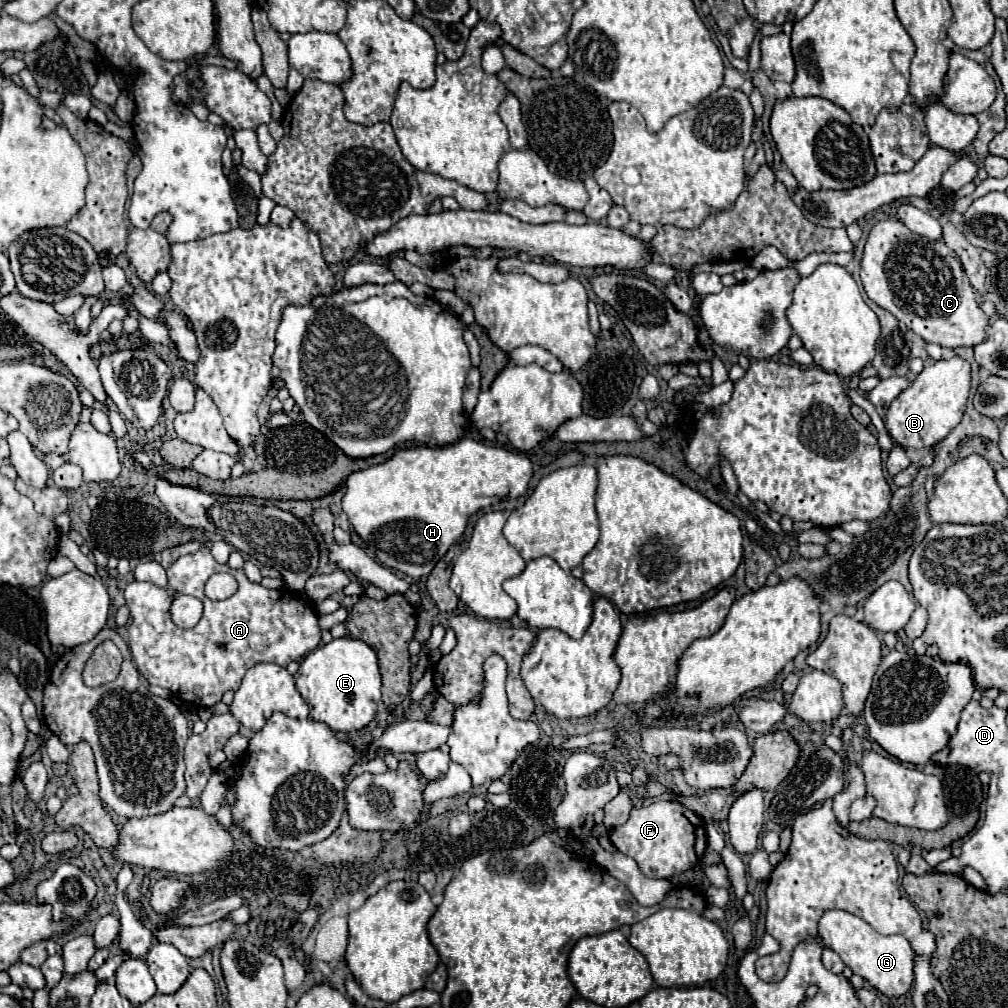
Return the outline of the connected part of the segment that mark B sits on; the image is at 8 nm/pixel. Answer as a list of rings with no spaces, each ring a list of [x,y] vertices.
[[[958,355],[926,363],[920,375],[904,389],[886,413],[886,429],[894,441],[912,449],[932,449],[960,423],[970,393],[970,363]]]

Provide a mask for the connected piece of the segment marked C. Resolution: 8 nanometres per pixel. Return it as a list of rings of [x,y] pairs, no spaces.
[[[884,219],[876,223],[868,235],[864,257],[862,257],[862,285],[866,295],[882,309],[890,311],[900,323],[904,323],[910,331],[920,335],[924,341],[936,343],[940,347],[956,349],[956,347],[974,347],[986,341],[986,329],[990,325],[990,317],[980,309],[974,289],[968,283],[968,277],[962,269],[956,253],[946,247],[944,241],[930,241],[922,235],[912,233],[898,219]]]

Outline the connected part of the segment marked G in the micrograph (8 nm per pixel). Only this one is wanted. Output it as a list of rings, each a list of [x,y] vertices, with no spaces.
[[[826,911],[818,923],[822,943],[836,951],[838,957],[856,975],[868,981],[876,991],[886,997],[902,997],[910,991],[914,983],[912,971],[912,947],[902,935],[880,935],[864,919],[846,911]]]

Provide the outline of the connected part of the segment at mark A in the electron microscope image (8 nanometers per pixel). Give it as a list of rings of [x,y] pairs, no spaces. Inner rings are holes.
[[[202,545],[192,555],[180,557],[176,563],[168,567],[168,587],[166,589],[154,587],[152,583],[132,581],[126,587],[124,597],[126,597],[126,605],[130,607],[130,615],[132,615],[132,623],[128,625],[128,645],[138,665],[138,671],[146,677],[150,685],[160,685],[164,689],[170,689],[176,697],[188,703],[194,703],[196,707],[212,707],[222,699],[226,691],[230,689],[236,691],[242,683],[244,673],[256,663],[276,663],[276,665],[286,667],[290,661],[300,661],[304,655],[314,651],[322,639],[322,629],[318,625],[318,613],[312,603],[304,601],[302,597],[294,593],[288,593],[282,589],[266,589],[260,583],[252,583],[244,575],[242,569],[234,571],[228,565],[220,565],[212,557],[206,545]],[[220,571],[232,573],[236,577],[238,591],[224,601],[210,601],[204,595],[204,585],[214,573],[220,573]],[[174,591],[194,595],[204,603],[204,615],[194,629],[180,629],[172,623],[168,607],[170,607]]]

